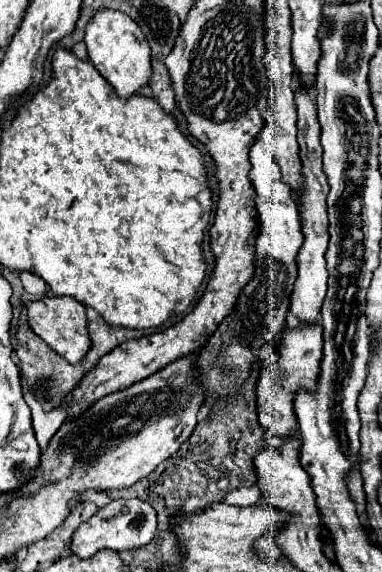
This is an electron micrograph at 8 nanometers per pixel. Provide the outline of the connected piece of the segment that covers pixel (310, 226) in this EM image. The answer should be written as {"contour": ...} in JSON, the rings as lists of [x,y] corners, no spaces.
{"contour":[[[295,86],[295,104],[299,112],[299,146],[301,146],[301,162],[303,162],[303,174],[305,174],[305,188],[299,196],[299,218],[303,224],[303,234],[305,242],[299,250],[297,256],[297,266],[299,266],[299,276],[295,280],[295,288],[291,294],[291,314],[299,320],[299,324],[319,324],[321,318],[321,304],[325,298],[327,290],[327,268],[325,268],[325,252],[329,244],[329,222],[327,222],[327,194],[329,194],[329,182],[323,172],[323,162],[321,154],[323,148],[319,144],[319,134],[321,126],[317,122],[317,112],[315,112],[315,102],[311,100],[311,94],[305,88]]]}

